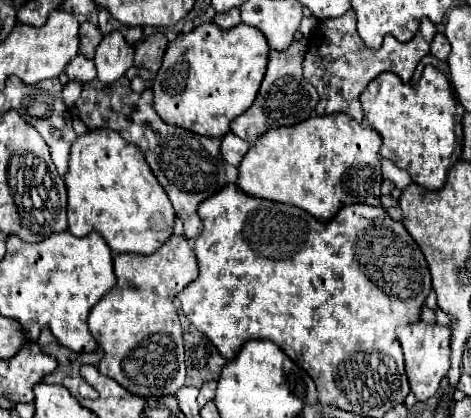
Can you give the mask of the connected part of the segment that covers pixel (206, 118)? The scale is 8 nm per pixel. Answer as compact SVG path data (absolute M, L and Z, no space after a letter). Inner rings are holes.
M204 23L192 33L180 33L166 49L160 71L154 77L154 109L168 125L178 125L204 137L224 137L230 131L230 123L252 105L256 99L260 81L264 77L268 61L268 43L258 29L250 25L236 25L232 29L220 29L216 23Z

